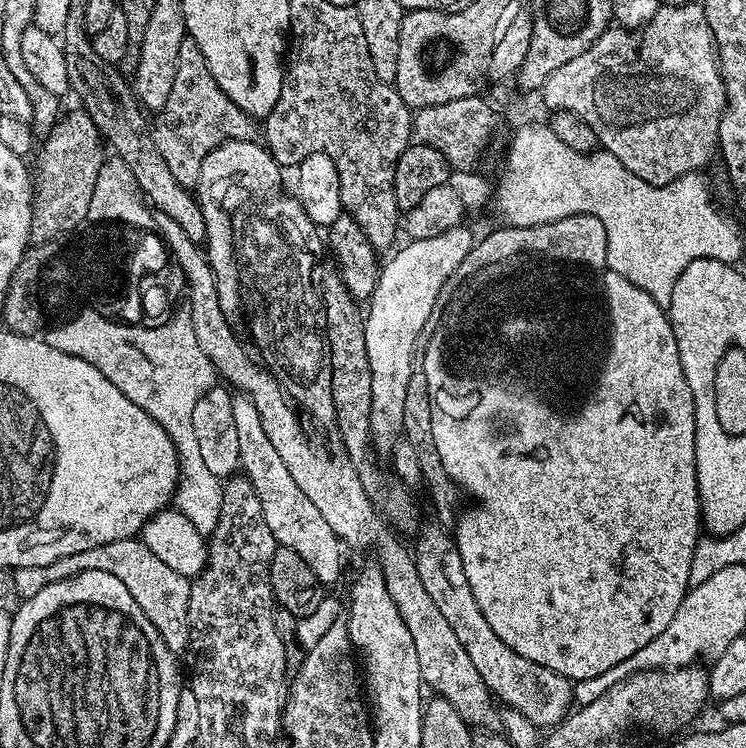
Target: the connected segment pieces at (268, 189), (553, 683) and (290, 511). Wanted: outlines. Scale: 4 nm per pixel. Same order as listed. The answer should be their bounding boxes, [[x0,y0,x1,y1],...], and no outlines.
[[198,140,280,318],[414,523,574,730],[232,394,342,586]]

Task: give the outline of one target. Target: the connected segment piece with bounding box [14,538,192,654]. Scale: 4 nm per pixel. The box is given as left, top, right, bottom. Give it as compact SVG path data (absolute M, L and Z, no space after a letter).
M139 538L106 542L102 546L94 546L94 550L82 550L82 554L66 554L66 558L58 558L46 566L17 568L14 583L21 598L27 598L38 594L42 586L50 586L50 582L58 582L86 570L106 570L106 574L114 574L114 578L118 578L118 582L134 594L134 602L138 602L138 606L142 606L142 614L154 622L154 630L158 630L169 650L180 654L187 649L188 607L192 589L189 577L178 574L178 570L170 570L166 562L160 561L158 554L150 554L144 541Z

